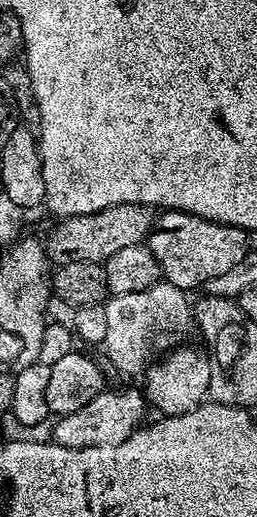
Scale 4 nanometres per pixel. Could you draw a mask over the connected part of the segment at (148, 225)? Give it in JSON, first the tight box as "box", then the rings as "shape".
{"box":[44,204,155,265],"shape":[[[116,204],[91,214],[66,216],[58,219],[44,241],[46,253],[54,265],[71,262],[101,264],[111,254],[124,250],[126,246],[145,244],[155,219],[154,209],[147,204]]]}

